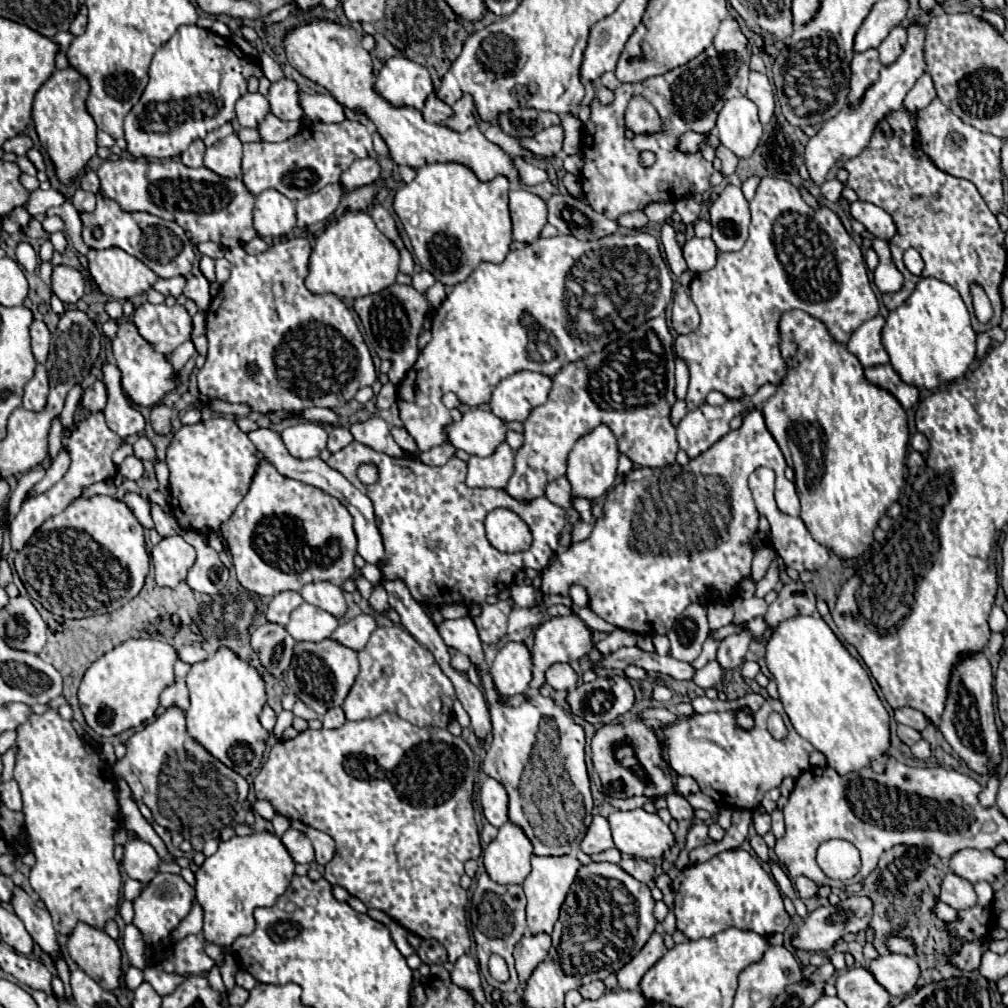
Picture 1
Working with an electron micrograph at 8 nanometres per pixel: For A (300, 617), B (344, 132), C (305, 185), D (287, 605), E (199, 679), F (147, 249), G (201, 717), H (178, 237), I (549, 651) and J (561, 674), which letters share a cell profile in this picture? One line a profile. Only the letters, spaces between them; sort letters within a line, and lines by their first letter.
A
B C
D
E G
F H
I
J

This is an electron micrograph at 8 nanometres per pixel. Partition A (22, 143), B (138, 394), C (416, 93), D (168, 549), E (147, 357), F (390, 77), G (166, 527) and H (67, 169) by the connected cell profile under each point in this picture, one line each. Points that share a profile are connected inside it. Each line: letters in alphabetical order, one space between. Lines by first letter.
A
B E
C F
D
G
H

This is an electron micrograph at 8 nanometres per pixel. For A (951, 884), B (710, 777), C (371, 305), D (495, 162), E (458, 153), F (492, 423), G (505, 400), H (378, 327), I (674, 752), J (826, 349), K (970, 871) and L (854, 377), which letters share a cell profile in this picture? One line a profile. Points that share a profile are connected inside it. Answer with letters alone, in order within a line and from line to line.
A
B I
C H
D E
F
G
J L
K

